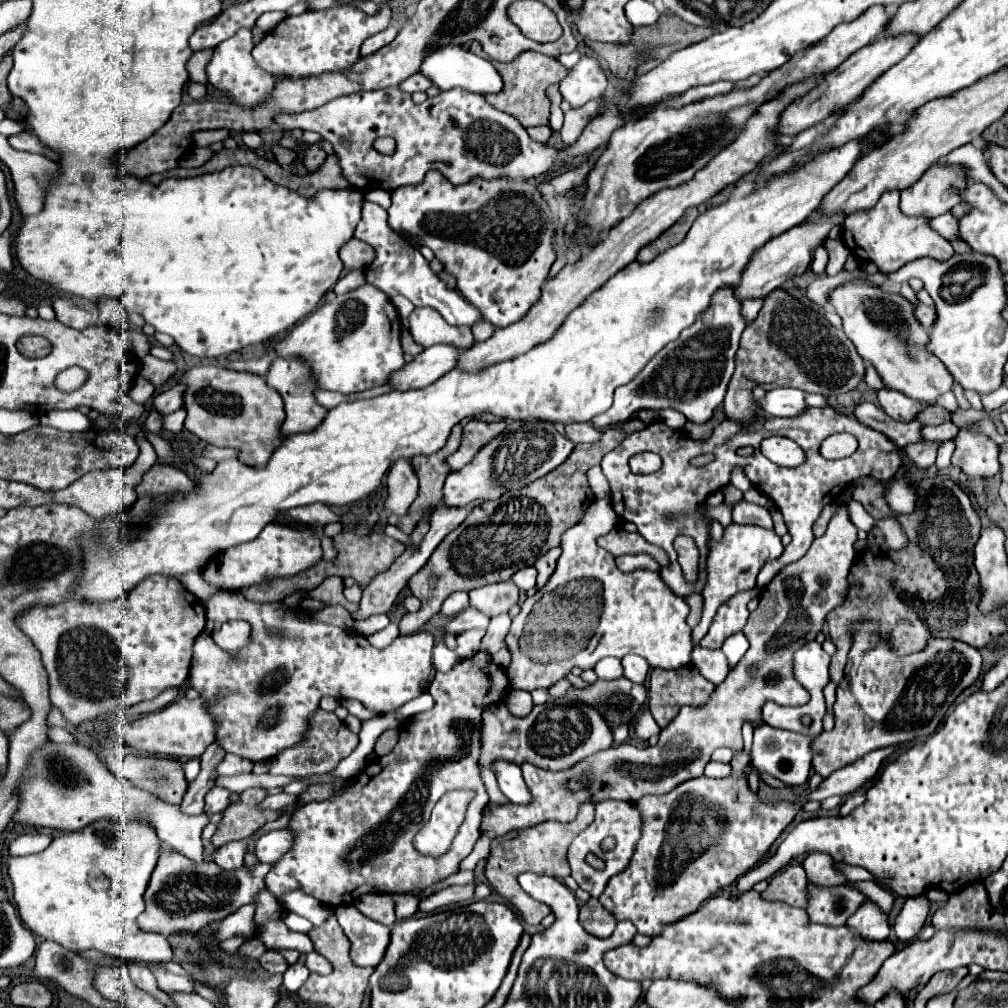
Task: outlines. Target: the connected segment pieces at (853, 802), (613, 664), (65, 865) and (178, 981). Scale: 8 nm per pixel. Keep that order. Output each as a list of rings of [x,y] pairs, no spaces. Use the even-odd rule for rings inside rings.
[[[852,793],[852,795],[848,795],[844,801],[842,801],[842,805],[840,805],[840,815],[848,815],[854,807],[858,807],[860,803],[864,803],[864,793]]]
[[[604,657],[594,665],[594,673],[598,675],[598,679],[620,679],[622,677],[622,667],[620,667],[620,659],[612,659],[612,657]]]
[[[100,821],[92,823],[92,827],[84,827],[84,831],[64,833],[56,837],[42,853],[8,859],[8,875],[12,871],[14,901],[18,905],[18,913],[32,933],[56,941],[74,953],[96,949],[118,959],[128,957],[140,961],[170,961],[172,947],[168,947],[168,939],[164,935],[146,933],[136,927],[136,917],[144,911],[142,895],[156,867],[158,855],[160,841],[144,821],[128,825]]]
[[[154,971],[156,979],[158,979],[158,987],[162,991],[170,991],[170,993],[194,993],[194,983],[190,979],[182,979],[178,975],[172,975],[168,971]]]

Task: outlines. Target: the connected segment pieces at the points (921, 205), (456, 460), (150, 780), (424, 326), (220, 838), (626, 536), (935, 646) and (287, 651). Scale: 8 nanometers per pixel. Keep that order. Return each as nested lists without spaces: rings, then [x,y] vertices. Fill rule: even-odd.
[[[936,165],[932,171],[926,171],[912,189],[902,193],[900,209],[906,215],[914,217],[938,217],[948,213],[954,205],[960,203],[956,187],[964,187],[964,171]]]
[[[470,421],[468,425],[464,425],[460,449],[448,455],[446,459],[450,471],[460,471],[464,465],[468,465],[486,443],[490,443],[496,435],[504,431],[504,427],[506,427],[504,423],[482,423],[482,421]]]
[[[128,753],[122,761],[110,767],[116,777],[124,777],[128,783],[154,793],[158,799],[178,805],[182,793],[188,789],[182,763],[172,757],[148,757]]]
[[[424,307],[424,309],[414,309],[410,315],[410,333],[418,345],[432,347],[438,343],[454,345],[458,349],[472,347],[472,331],[470,327],[452,327],[444,319],[440,319],[440,313]]]
[[[264,789],[244,791],[240,799],[222,813],[222,821],[218,823],[218,829],[210,839],[212,847],[220,849],[226,843],[250,839],[266,821],[274,821],[278,817],[276,811],[258,807],[264,797]]]
[[[612,529],[608,535],[598,539],[598,545],[602,549],[606,549],[608,553],[612,553],[614,557],[618,555],[638,555],[638,553],[648,553],[652,555],[660,565],[664,565],[668,561],[668,557],[664,555],[664,551],[660,551],[660,547],[652,547],[650,543],[644,543],[640,533],[628,533],[626,529]]]
[[[878,621],[854,623],[850,631],[852,647],[844,679],[836,689],[834,729],[814,741],[812,767],[822,777],[870,751],[932,735],[956,697],[978,679],[982,669],[980,651],[962,641],[928,639],[920,653],[898,657],[886,643],[888,639],[880,637]]]
[[[214,593],[204,602],[204,610],[207,620],[219,625],[236,619],[254,621],[252,643],[240,661],[228,659],[228,653],[220,651],[208,633],[202,633],[194,643],[190,673],[192,687],[210,701],[210,711],[218,717],[216,741],[228,753],[250,761],[272,759],[284,749],[296,747],[310,727],[312,709],[318,709],[324,695],[358,699],[366,709],[384,715],[418,697],[422,681],[430,681],[434,639],[424,631],[396,637],[386,649],[376,649],[362,635],[300,621],[282,603],[252,603],[240,593]],[[276,703],[284,703],[284,719],[274,729],[260,729],[260,715]]]

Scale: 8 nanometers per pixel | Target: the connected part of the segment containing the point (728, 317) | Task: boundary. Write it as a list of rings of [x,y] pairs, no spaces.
[[[732,287],[716,291],[710,307],[698,315],[694,325],[684,329],[674,343],[668,343],[662,351],[658,351],[640,375],[632,379],[632,383],[616,387],[612,407],[592,417],[592,425],[604,431],[626,423],[642,409],[660,411],[664,407],[684,413],[692,423],[706,423],[712,417],[714,407],[722,405],[728,381],[734,373],[734,355],[738,351],[740,335],[746,329],[740,307],[742,305],[732,299]]]

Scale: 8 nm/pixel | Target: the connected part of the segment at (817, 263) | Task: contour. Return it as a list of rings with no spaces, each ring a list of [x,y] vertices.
[[[818,245],[816,251],[814,251],[814,257],[812,257],[812,265],[810,267],[812,267],[812,271],[816,275],[820,275],[820,273],[824,273],[826,263],[828,263],[828,251],[826,251],[824,245]]]

